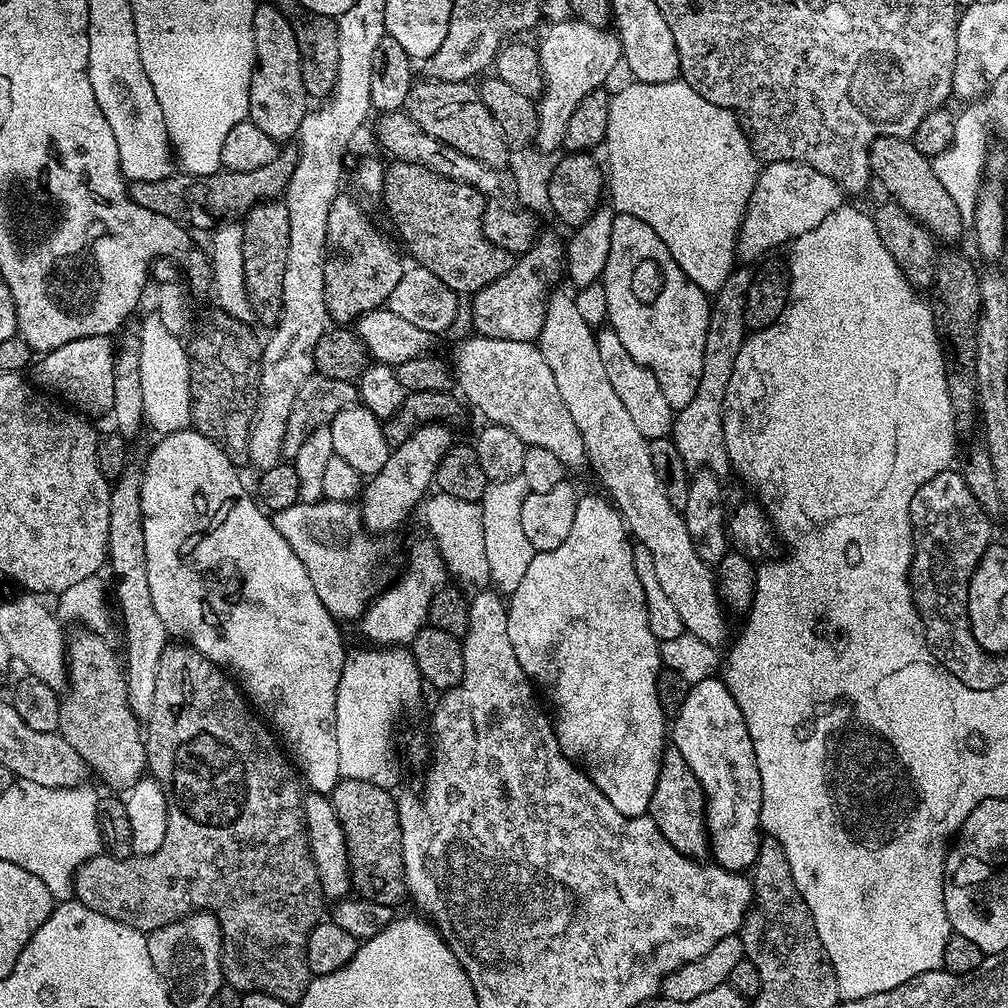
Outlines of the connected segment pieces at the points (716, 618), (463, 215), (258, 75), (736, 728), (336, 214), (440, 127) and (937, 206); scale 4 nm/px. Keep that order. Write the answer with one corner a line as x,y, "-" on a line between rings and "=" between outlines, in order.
560,292
548,301
548,313
542,322
542,334
538,347
546,366
554,373
554,383
558,386
558,394
562,394
562,402
566,402
566,410
570,410
570,418
574,418
574,426
582,434
582,442
586,446
587,463
592,464
600,484
605,488
607,499
616,505
620,516
636,544
646,546
650,550
650,558
654,558
654,570
658,573
658,582
662,591
670,598
670,602
682,617
684,630
694,638
702,638
707,644
723,645
728,636
728,616
726,605
718,591
718,580
713,569
706,561
698,558
698,550
694,550
694,542
690,538
690,530
686,530
684,513
681,509
670,506
670,498
666,498
666,490
662,490
662,482
658,482
658,474
654,474
654,462
650,462
650,446
646,437
638,430
638,426
630,419
626,406
618,399
618,394
611,384
606,369
602,366
602,357
598,354
596,332
593,325
588,324
578,311
575,295
=
392,160
384,169
382,197
396,232
412,247
419,267
442,278
457,294
475,294
512,269
513,253
494,246
484,236
485,197
469,184
439,176
421,164
=
257,3
252,33
256,43
256,67
252,69
250,82
248,120
258,126
262,134
270,134
274,141
291,141
299,133
305,114
310,111
310,97
302,82
298,38
294,38
288,12
272,4
=
713,678
689,687
686,702
682,702
682,710
674,717
673,724
676,725
670,728
671,743
680,751
682,758
686,758
686,766
690,766
704,791
704,825
708,828
711,859
727,872
747,873
760,853
762,778
758,774
754,742
750,738
746,718
742,718
742,710
738,702
734,702
734,694
730,694
723,679
=
341,194
334,198
330,206
330,218
326,222
326,250
328,257
324,260
324,293
326,294
326,306
329,317
337,325
348,326
372,312
376,308
385,307
394,294
394,286
402,278
406,270
406,264
400,261
394,245
388,241
388,236
364,213
364,208
356,200
351,200
347,194
=
417,79
408,95
406,111
426,134
438,138
438,142
454,146
454,150
462,150
462,154
470,154
470,158
478,158
478,162
497,170
509,163
510,146
504,141
498,122
494,122
490,110
486,110
486,102
482,102
479,91
471,83
=
880,136
868,148
870,166
877,181
884,183
884,188
889,192
891,199
902,210
906,210
926,230
932,233
937,241
956,240
960,235
965,235
966,222
954,201
950,198
949,191
942,186
934,172
932,160
923,156
912,145
911,139
902,136

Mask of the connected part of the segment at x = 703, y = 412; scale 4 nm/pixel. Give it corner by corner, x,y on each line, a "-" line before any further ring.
737,266
726,282
714,294
710,304
710,322
706,330
706,350
702,354
702,378
698,378
698,391
686,406
675,413
670,433
682,462
690,470
707,470
724,478
729,475
730,461
724,441
724,399
730,374
734,374
734,361
746,339
744,315
748,313
748,291
752,285
753,269

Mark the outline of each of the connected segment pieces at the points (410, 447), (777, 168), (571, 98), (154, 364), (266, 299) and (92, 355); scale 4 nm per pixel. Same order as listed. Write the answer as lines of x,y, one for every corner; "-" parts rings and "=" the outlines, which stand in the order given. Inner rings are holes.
447,423
427,424
412,432
406,442
395,445
386,458
386,466
378,470
363,485
362,495
358,500
360,518
364,527
396,528
411,512
417,511
418,505
429,495
436,479
436,471
442,458
453,447
452,432
-
429,487
429,488
428,488
=
773,160
763,165
756,179
754,194
748,203
748,212
740,223
740,236
736,239
736,251
744,262
756,260
775,248
787,245
796,237
814,230
818,222
845,203
846,193
834,178
822,174
805,164
793,160
=
579,18
571,19
550,25
548,33
538,43
542,91
536,104
538,130
535,143
542,151
551,154
561,147
570,114
574,113
582,98
591,91
603,89
608,84
608,75
622,64
620,37
615,31
599,28
=
155,310
148,311
143,318
140,330
139,365
141,373
142,402
145,423
156,430
157,435
168,435
184,429
191,425
191,398
189,382
189,362
191,356
187,352
187,347
181,337
178,337
163,325
162,317
=
280,198
263,200
247,211
242,225
242,270
245,274
246,294
255,319
272,326
280,316
282,274
286,274
286,250
290,250
288,205
=
109,336
75,339
65,346
56,347
54,351
45,353
35,363
36,380
39,387
60,392
66,396
75,409
85,415
107,415
114,402
114,362
116,346

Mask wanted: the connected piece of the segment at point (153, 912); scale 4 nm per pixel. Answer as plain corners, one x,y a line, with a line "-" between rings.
172,642
162,650
162,658
158,661
158,678
154,678
154,706
146,721
146,747
147,771
151,779
158,781
166,798
166,838
162,838
162,846
158,846
158,850
154,850
154,854
149,856
133,854
124,860
116,860
113,856
101,854
90,858
76,871
76,877
72,879
75,899
106,918
114,918
114,922
122,922
145,934
192,912
210,912
220,923
220,965
224,971
224,984
229,988
235,988
241,994
261,992
270,994
270,998
278,998
285,1006
295,1005
308,988
310,973
306,958
306,942
310,938
310,930
319,924
325,915
326,897
320,885
318,870
314,866
312,855
308,852
308,838
304,834
302,791
300,792
302,784
289,757
282,751
273,729
257,715
253,705
225,669
210,662
210,658
206,658
197,648
183,642

